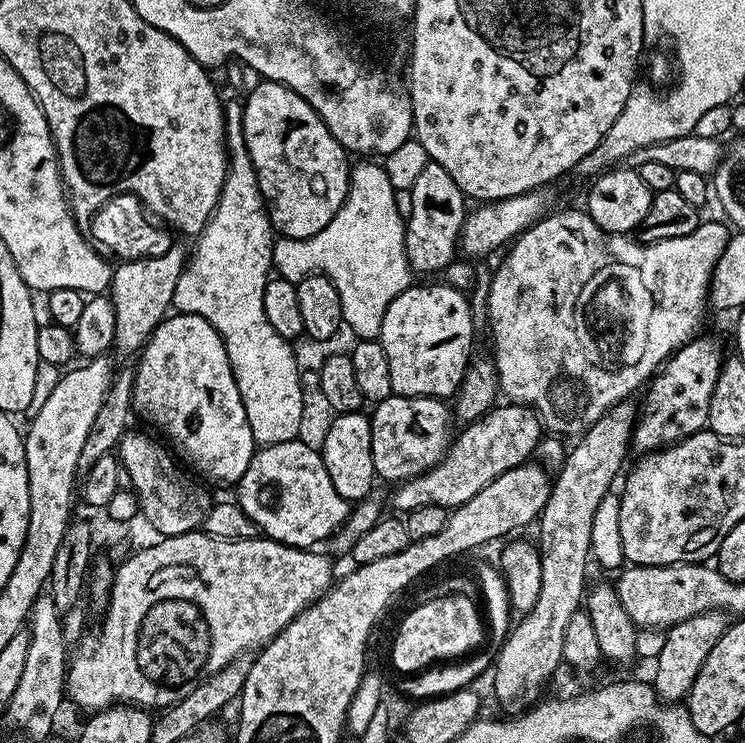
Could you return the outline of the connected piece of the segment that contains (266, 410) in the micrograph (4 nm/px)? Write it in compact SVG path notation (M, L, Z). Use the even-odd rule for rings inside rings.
M229 131L226 136L228 150L228 173L222 186L222 194L218 198L216 208L208 219L208 224L195 237L196 249L191 249L190 259L185 263L184 273L178 278L178 286L174 286L172 308L177 313L189 312L195 316L206 318L214 330L222 338L226 346L226 354L230 358L230 366L234 378L238 382L238 394L246 406L246 418L250 422L250 430L257 445L277 444L287 440L295 440L301 435L300 419L304 416L304 388L300 385L300 368L296 365L296 356L292 353L293 345L284 340L270 322L266 322L266 314L262 310L262 294L273 275L272 245L274 229L268 216L268 205L258 186L256 171L244 144L243 131Z

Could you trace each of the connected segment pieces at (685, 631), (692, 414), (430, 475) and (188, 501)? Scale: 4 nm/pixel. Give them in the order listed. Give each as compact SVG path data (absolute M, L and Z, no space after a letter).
M716 609L695 615L694 618L683 620L683 622L667 629L662 650L654 660L656 670L654 678L652 677L653 688L661 701L674 704L687 697L693 686L693 680L697 677L698 670L701 669L702 662L717 645L718 639L725 632L729 623L727 613Z
M697 335L676 349L651 377L644 401L639 401L636 423L632 429L631 451L647 454L677 444L696 432L705 431L710 414L710 398L720 377L726 353L712 336Z
M511 402L500 406L493 407L472 423L465 423L461 432L459 429L455 433L448 453L429 472L397 483L392 492L392 508L396 511L393 513L407 514L421 506L442 506L449 510L460 508L470 502L478 490L494 482L494 478L525 463L537 451L542 439L540 418L527 406Z
M129 431L118 445L118 460L126 473L127 483L139 500L139 515L145 516L149 526L160 532L156 534L161 537L197 531L212 508L214 497L195 475L189 474L177 463L173 453L159 439L156 440L151 440L144 432Z

